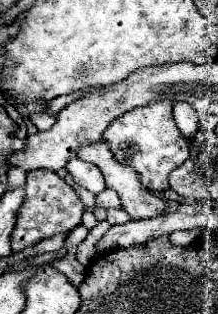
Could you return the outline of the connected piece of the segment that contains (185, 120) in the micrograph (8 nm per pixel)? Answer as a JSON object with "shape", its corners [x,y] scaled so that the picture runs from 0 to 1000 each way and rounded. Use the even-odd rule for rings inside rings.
{"shape":[[[839,328],[830,341],[794,341],[794,379],[830,430],[858,443],[885,443],[894,424],[913,417],[913,366],[858,328]]]}

